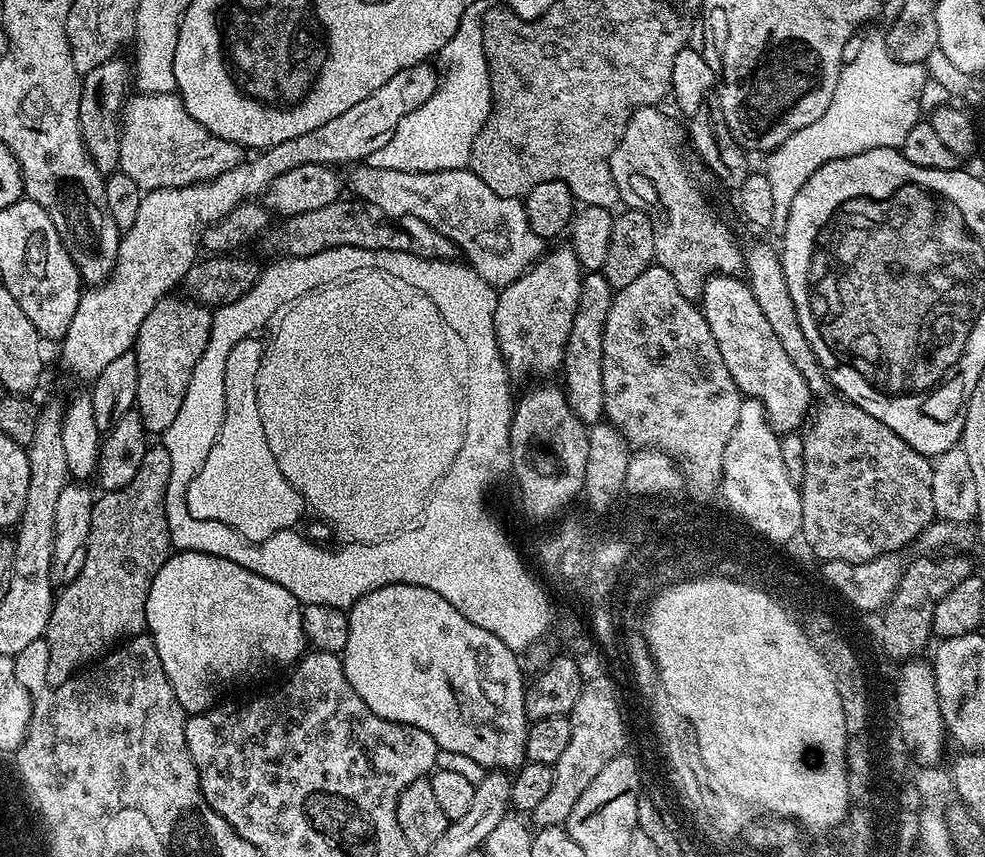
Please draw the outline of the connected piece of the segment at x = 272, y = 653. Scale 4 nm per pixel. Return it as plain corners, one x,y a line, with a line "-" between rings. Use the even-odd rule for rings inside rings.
173,551
169,555
168,561
158,570
158,574
154,574
150,594
146,598
146,618
148,619
146,632
147,635
151,636
154,646
158,650
158,658
162,658
162,670
166,670
166,678
170,678
174,694
184,708
185,713
188,714
207,712
221,699
219,696
231,684
246,679
248,676
248,660
256,668
264,668
267,664
277,664
278,667
287,669
289,666
295,665
296,661
306,651
306,641
302,630
302,605
299,600
294,598
294,594
290,594
290,590
286,590
283,586
278,586
278,582
270,582
270,578
262,578
258,574
246,570
246,566
238,566
238,562
230,562
230,558
218,558
214,554

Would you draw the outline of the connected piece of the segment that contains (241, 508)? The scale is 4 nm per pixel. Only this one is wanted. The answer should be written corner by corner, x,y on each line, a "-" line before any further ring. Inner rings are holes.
249,338
238,342
234,350
230,350
230,358
226,358
226,414
222,422
222,430
218,430
218,438
206,454
206,462
196,471
196,477
188,483
186,506
188,512
199,520
213,520
230,526
238,534
242,534
253,544
262,542
279,532
295,529
296,524
306,513
304,495
290,486
278,470
278,462
274,462
274,454
270,454
270,442
266,442
266,430
262,430
262,418
258,414
258,370
264,361
265,341
260,338

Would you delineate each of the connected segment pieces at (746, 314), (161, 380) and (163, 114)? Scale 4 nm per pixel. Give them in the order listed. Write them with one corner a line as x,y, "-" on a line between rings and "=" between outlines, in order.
717,274
708,277
702,289
702,295
704,295
702,311
710,326
710,334
714,334
714,342
718,342
718,350
722,350
722,362
726,362
726,370
730,370
730,378
734,378
738,390
745,397
762,402
764,413
768,415
768,425
776,433
785,434
784,432
794,431
803,422
804,415
806,420
814,408
812,392
808,389
811,388
810,381
797,370
794,362
790,362
786,350
782,350
782,342
778,342
770,322
766,322
758,302
754,302
752,289
740,276
=
176,295
164,296
154,306
154,310
146,314
134,345
138,362
135,411
140,413
144,429
149,434
163,434
170,422
174,422
182,407
182,398
186,398
190,374
194,374
194,365
198,358
202,358
202,350
206,350
206,342
210,338
212,312
191,298
=
160,92
157,96
134,97
133,95
123,105
120,118
119,171
134,178
134,182
141,190
185,188
191,184
201,184
218,178
220,174
226,174
226,170
234,170
236,166
245,162
246,152
241,145
230,142
226,138
218,138
213,132
206,130
202,122
198,122
188,113
179,95
169,92

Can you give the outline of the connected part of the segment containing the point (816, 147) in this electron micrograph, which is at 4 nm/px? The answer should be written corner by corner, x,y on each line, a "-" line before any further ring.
879,31
867,33
862,42
862,50
858,50
854,62
845,64
841,68
838,86
834,86
834,98
830,98
830,106
826,106
826,114
822,114
822,118
810,122
810,126
802,126
802,130
790,134
790,138
786,138
786,142
782,142
780,148
775,148
774,151
767,153
766,175
770,182
774,201
774,222
771,231
776,234
783,233
794,194
798,194
798,190
802,190
802,186
806,186
810,174
814,174
822,166
826,166
826,162
834,162
838,158
846,158
875,148
899,149
904,145
906,134
910,134
910,130
921,119
920,95
925,83
924,64
911,64
897,60
888,49
888,44

